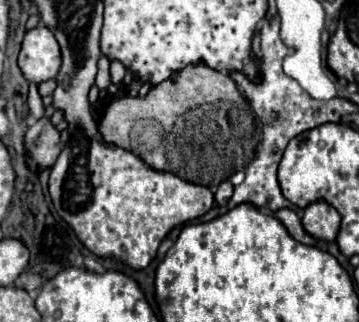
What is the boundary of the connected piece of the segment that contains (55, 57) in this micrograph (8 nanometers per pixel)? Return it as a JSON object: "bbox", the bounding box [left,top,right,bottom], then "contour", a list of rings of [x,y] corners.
{"bbox":[19,26,61,84],"contour":[[[37,26],[25,34],[19,52],[19,68],[33,84],[41,84],[57,76],[61,68],[61,50],[47,26]]]}

